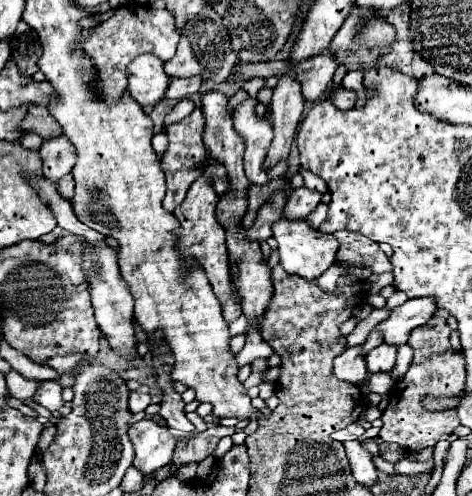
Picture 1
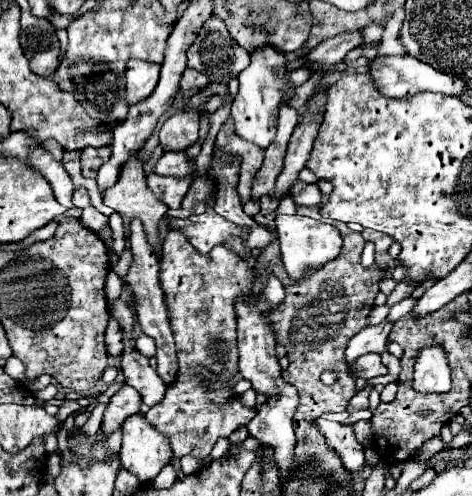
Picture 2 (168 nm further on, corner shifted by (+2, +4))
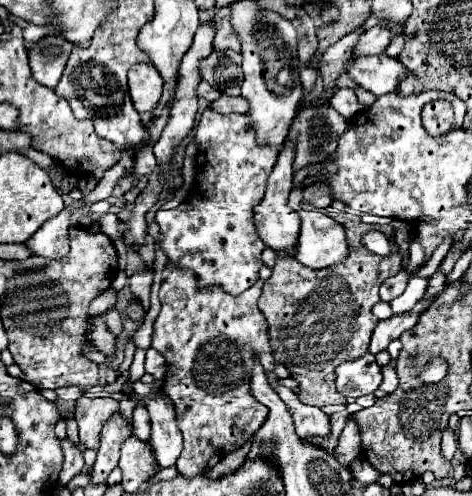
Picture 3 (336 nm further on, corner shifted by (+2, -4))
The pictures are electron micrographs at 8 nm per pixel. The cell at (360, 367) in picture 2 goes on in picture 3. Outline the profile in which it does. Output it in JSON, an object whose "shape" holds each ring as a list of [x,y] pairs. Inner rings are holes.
{"shape":[[[364,354],[358,360],[348,360],[336,368],[336,388],[346,398],[358,398],[362,394],[372,394],[382,382],[380,366],[374,354]]]}

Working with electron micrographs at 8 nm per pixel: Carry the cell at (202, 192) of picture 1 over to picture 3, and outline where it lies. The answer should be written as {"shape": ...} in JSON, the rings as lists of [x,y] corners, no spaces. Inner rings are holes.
{"shape":[[[174,268],[160,286],[162,310],[154,322],[152,348],[166,358],[168,366],[162,392],[174,402],[176,424],[184,436],[184,450],[176,462],[182,476],[192,478],[202,474],[212,456],[234,452],[248,442],[266,420],[268,408],[248,394],[254,356],[262,360],[270,384],[280,398],[284,398],[294,418],[296,434],[302,440],[330,436],[330,418],[320,408],[302,404],[292,390],[276,384],[278,378],[272,374],[276,362],[268,344],[266,320],[256,306],[262,284],[262,280],[256,280],[252,288],[240,296],[232,296],[216,286],[200,288],[194,272]]]}

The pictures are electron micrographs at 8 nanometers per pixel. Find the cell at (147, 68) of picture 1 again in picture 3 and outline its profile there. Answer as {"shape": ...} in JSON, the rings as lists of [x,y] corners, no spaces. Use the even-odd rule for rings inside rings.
{"shape":[[[136,64],[128,72],[128,90],[134,102],[134,108],[140,114],[146,114],[156,108],[162,96],[162,76],[152,64]]]}

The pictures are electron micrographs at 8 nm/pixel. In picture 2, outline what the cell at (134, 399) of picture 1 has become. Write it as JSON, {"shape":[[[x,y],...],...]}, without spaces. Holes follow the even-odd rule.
{"shape":[[[122,386],[112,398],[108,408],[104,410],[104,420],[102,420],[102,434],[110,436],[114,430],[118,430],[128,416],[134,416],[140,412],[142,400],[140,394],[132,386]]]}

